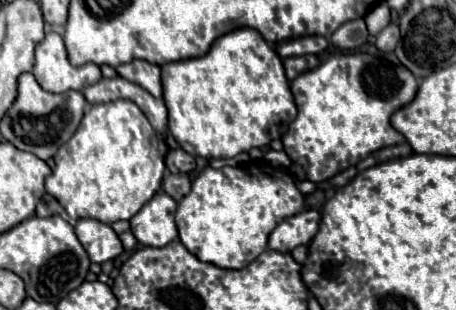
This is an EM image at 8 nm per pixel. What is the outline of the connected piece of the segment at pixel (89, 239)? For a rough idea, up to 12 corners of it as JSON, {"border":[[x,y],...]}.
{"border":[[78,220],[74,230],[90,260],[122,252],[118,234],[100,220]]}

